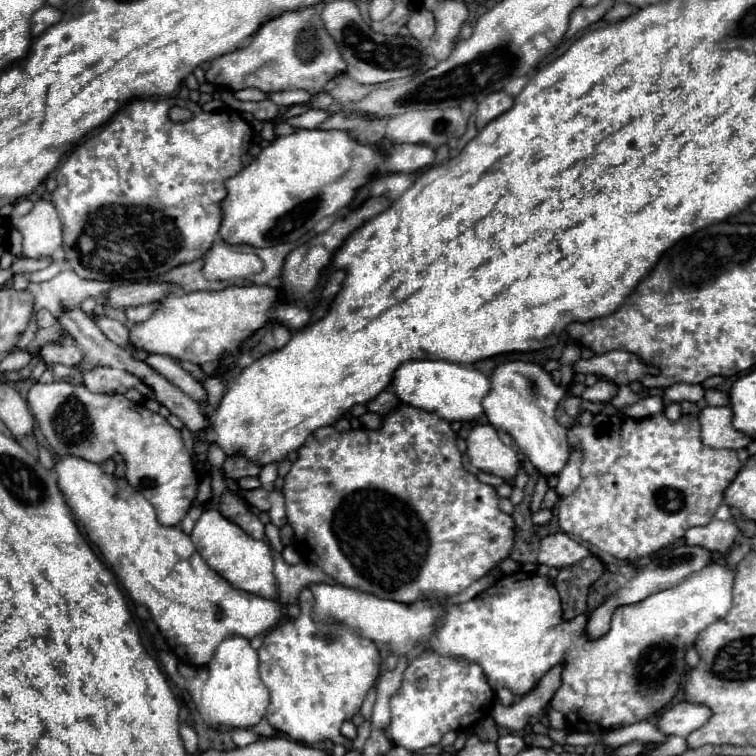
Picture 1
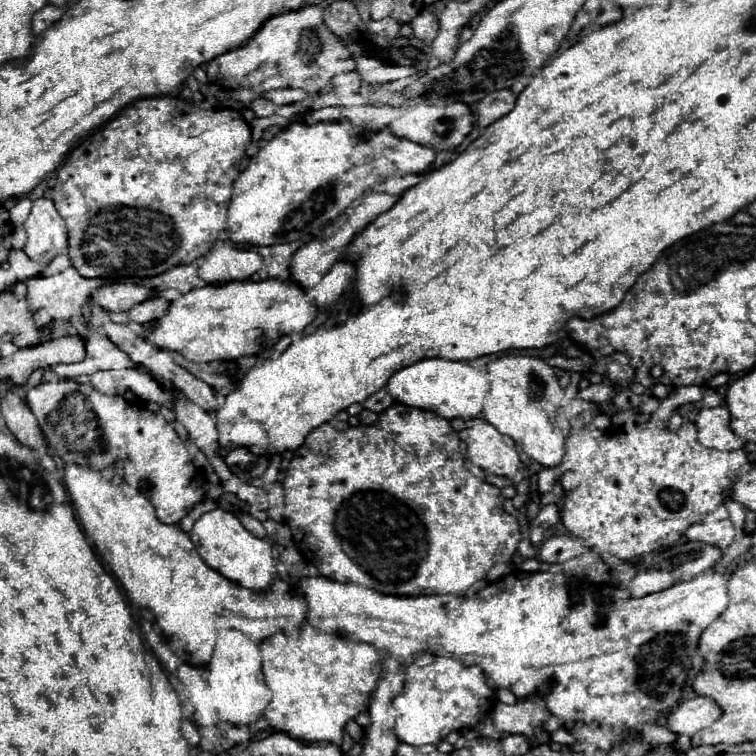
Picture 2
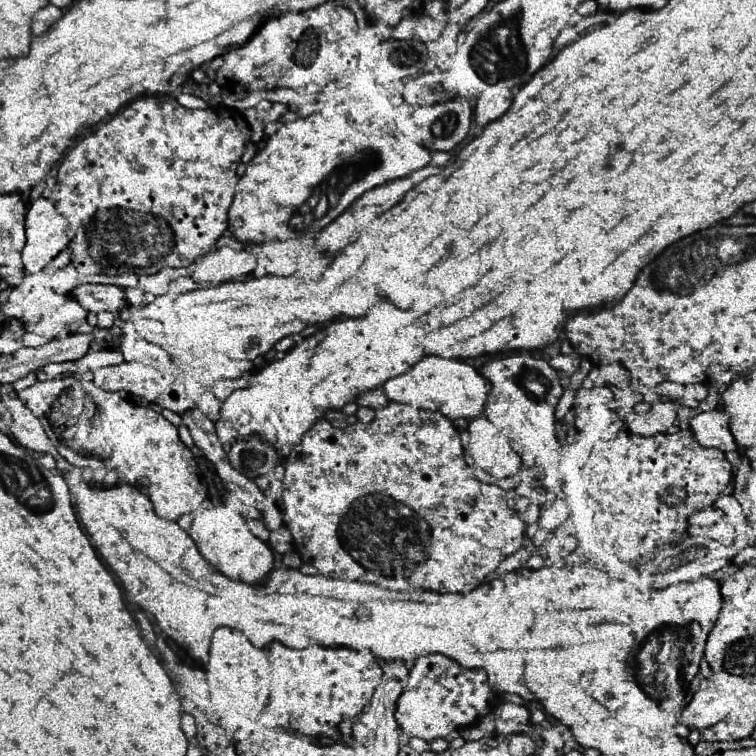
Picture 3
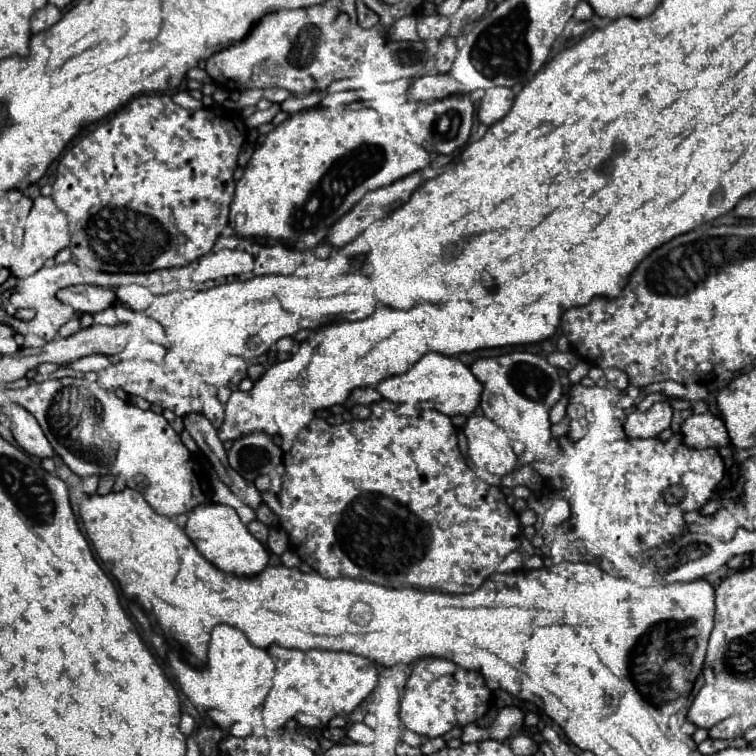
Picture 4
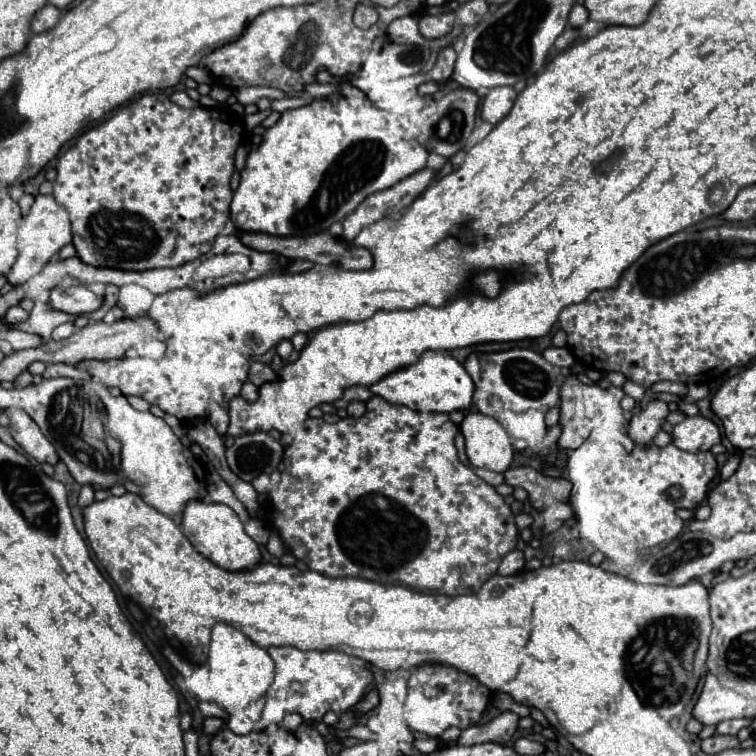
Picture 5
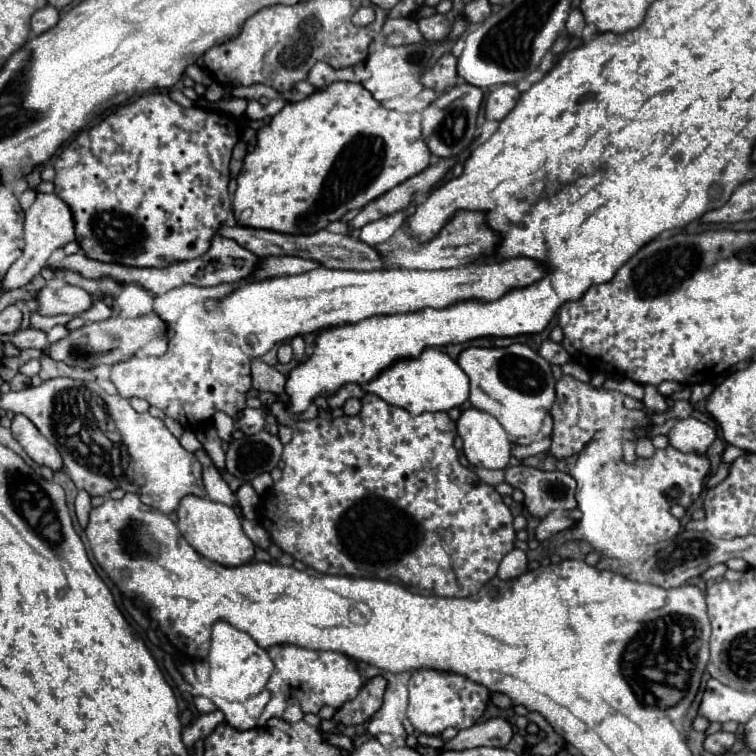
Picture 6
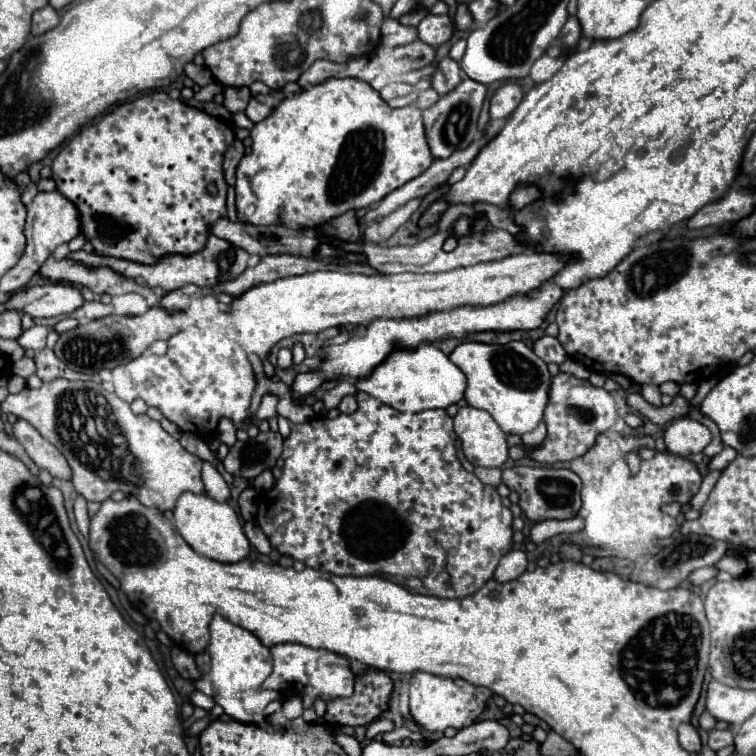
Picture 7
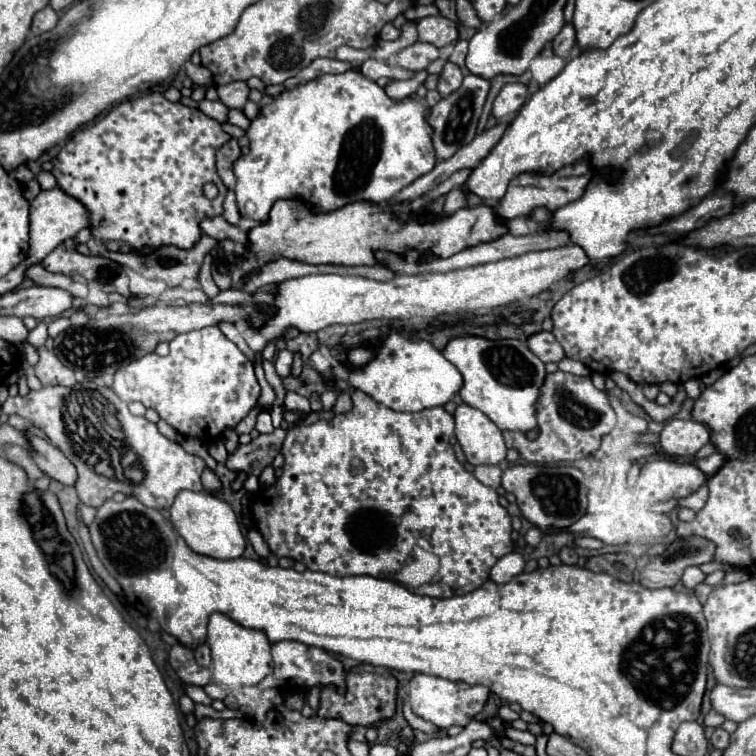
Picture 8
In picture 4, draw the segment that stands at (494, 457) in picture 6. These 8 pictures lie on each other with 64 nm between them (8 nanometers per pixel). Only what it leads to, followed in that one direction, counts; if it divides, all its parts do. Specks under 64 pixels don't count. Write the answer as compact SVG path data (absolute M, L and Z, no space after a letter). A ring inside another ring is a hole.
M472 414L464 426L464 434L468 438L468 456L478 468L498 476L516 468L518 456L512 452L508 436L484 414Z

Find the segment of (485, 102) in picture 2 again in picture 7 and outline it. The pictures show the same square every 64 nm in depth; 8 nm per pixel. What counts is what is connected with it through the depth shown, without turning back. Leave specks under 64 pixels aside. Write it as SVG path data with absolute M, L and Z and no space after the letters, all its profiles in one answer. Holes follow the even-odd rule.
M512 82L502 84L490 98L490 120L508 118L508 114L512 114L512 110L516 108L516 102L520 102L520 98L524 98L524 94L518 84L512 84Z

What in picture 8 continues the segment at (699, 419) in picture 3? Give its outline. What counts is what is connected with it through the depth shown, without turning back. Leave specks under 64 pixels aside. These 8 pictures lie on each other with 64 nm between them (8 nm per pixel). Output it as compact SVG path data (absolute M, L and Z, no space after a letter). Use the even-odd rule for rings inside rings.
M680 418L668 420L660 434L662 450L670 456L694 456L708 440L710 432L704 424Z

